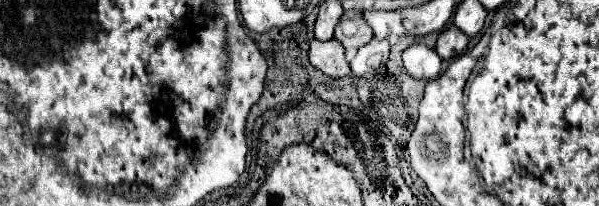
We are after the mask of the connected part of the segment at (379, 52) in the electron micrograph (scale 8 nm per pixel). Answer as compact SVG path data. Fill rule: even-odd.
M371 40L369 44L365 44L355 58L351 60L351 72L355 76L365 76L365 74L373 74L377 72L381 66L385 66L389 58L389 42L387 40Z

